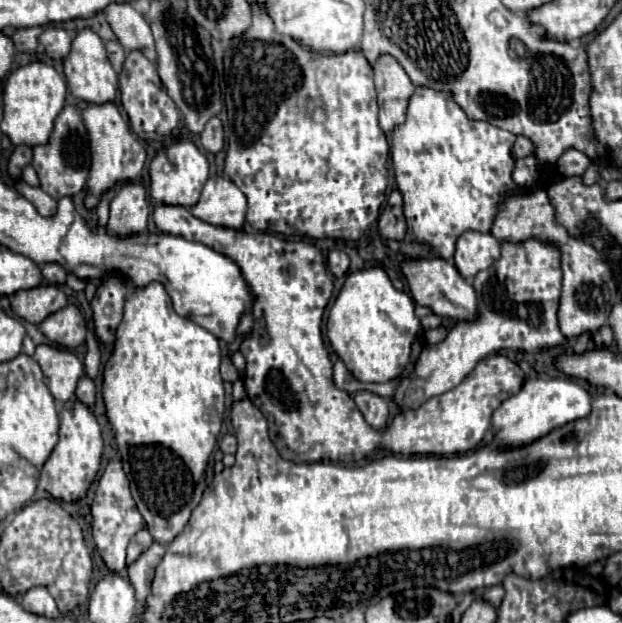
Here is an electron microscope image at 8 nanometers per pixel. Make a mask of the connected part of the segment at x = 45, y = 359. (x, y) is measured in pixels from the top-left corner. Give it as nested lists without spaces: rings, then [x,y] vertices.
[[[38,345],[34,359],[42,367],[52,397],[60,403],[70,401],[78,381],[84,377],[84,365],[80,359],[74,353],[52,345]]]

